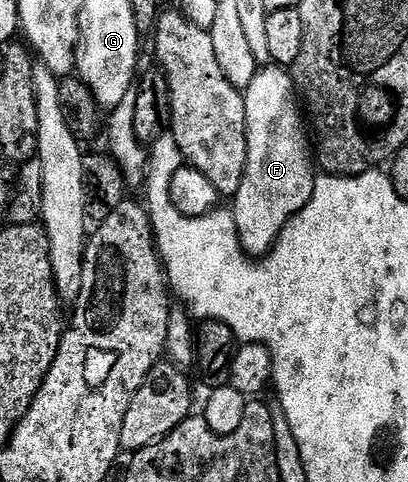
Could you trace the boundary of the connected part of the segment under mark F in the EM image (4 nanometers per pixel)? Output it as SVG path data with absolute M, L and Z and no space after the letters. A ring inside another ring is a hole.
M264 66L257 71L256 76L248 83L243 93L246 106L246 126L248 127L248 164L239 177L240 190L236 194L234 213L236 224L240 228L243 246L256 258L266 256L276 239L294 216L304 211L306 202L317 195L316 181L318 171L312 161L312 148L308 145L308 132L304 129L304 120L300 117L298 89L293 73L284 68Z

